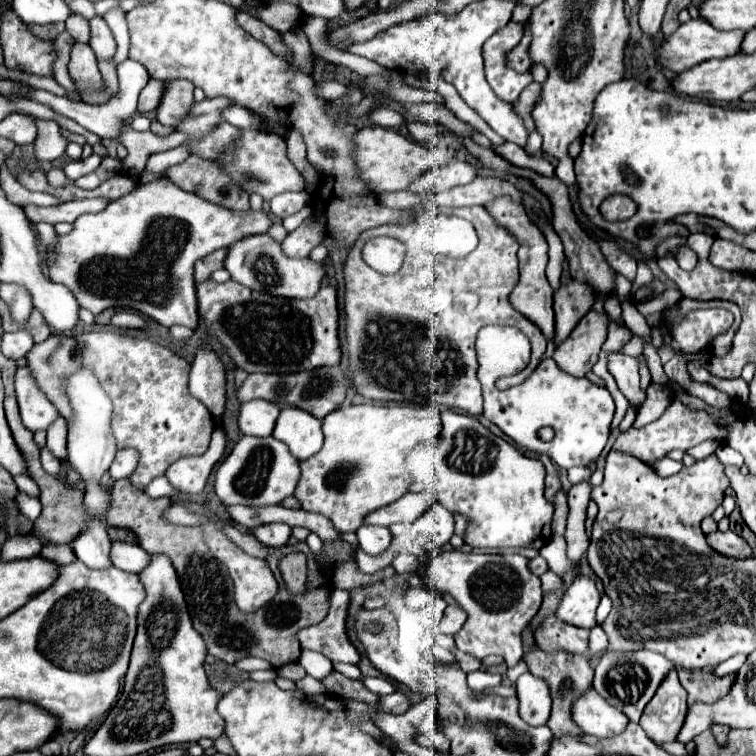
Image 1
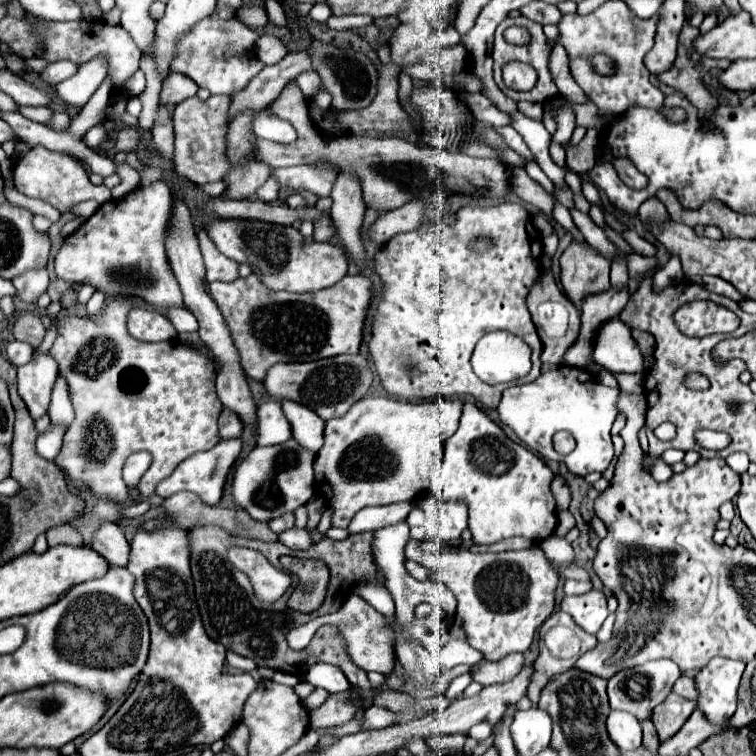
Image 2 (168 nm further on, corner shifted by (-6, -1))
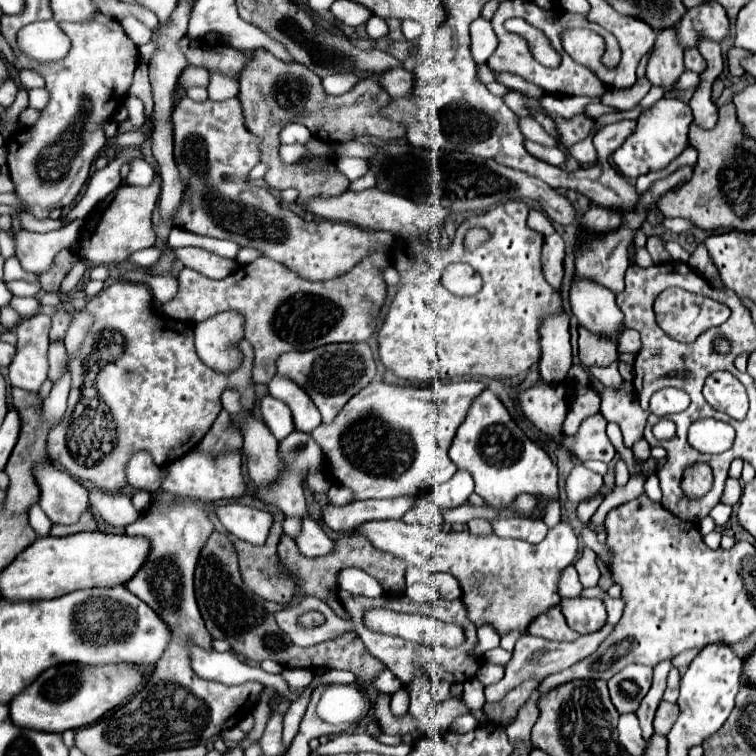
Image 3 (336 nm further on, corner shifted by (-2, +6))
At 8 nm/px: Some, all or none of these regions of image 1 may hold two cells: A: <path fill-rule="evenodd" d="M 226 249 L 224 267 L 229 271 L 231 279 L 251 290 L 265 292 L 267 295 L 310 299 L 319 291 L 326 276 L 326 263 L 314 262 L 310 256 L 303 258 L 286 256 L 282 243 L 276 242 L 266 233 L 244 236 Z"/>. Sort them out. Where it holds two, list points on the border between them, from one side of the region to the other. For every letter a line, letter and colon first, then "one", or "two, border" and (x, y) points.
A: one

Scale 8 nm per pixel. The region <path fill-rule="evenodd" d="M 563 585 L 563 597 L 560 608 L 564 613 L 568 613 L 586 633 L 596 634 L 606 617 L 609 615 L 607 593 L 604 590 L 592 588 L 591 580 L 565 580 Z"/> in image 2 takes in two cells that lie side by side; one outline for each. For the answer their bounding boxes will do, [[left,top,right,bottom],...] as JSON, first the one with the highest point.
[[563,580,592,595],[560,588,609,634]]

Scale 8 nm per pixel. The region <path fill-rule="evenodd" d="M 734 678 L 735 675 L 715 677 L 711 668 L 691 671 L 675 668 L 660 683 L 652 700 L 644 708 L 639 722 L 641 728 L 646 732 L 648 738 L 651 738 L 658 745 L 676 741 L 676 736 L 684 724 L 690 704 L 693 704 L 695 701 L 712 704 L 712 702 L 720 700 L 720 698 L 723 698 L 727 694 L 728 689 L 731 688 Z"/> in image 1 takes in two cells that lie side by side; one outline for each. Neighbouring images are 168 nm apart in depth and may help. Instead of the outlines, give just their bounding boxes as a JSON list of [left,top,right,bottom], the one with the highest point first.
[[640,668,688,745],[676,668,735,705]]

